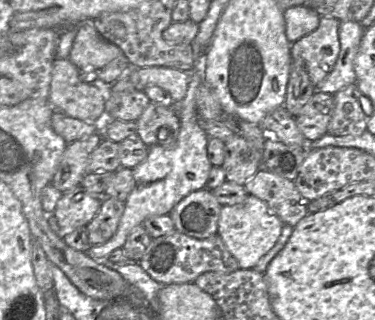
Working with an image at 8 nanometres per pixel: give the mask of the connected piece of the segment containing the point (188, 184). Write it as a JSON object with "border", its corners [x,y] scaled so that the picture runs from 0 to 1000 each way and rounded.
{"border":[[[541,181],[523,191],[517,219],[507,228],[504,263],[496,297],[483,319],[475,319],[475,369],[480,406],[469,447],[453,453],[408,453],[395,459],[392,491],[365,519],[352,525],[355,584],[333,628],[331,663],[320,681],[307,731],[277,763],[243,769],[229,788],[232,797],[264,819],[280,819],[285,800],[315,775],[325,775],[341,734],[368,703],[379,703],[389,681],[408,672],[445,672],[461,647],[504,603],[544,591],[565,513],[552,484],[555,422],[528,388],[523,284],[541,250]]]}

